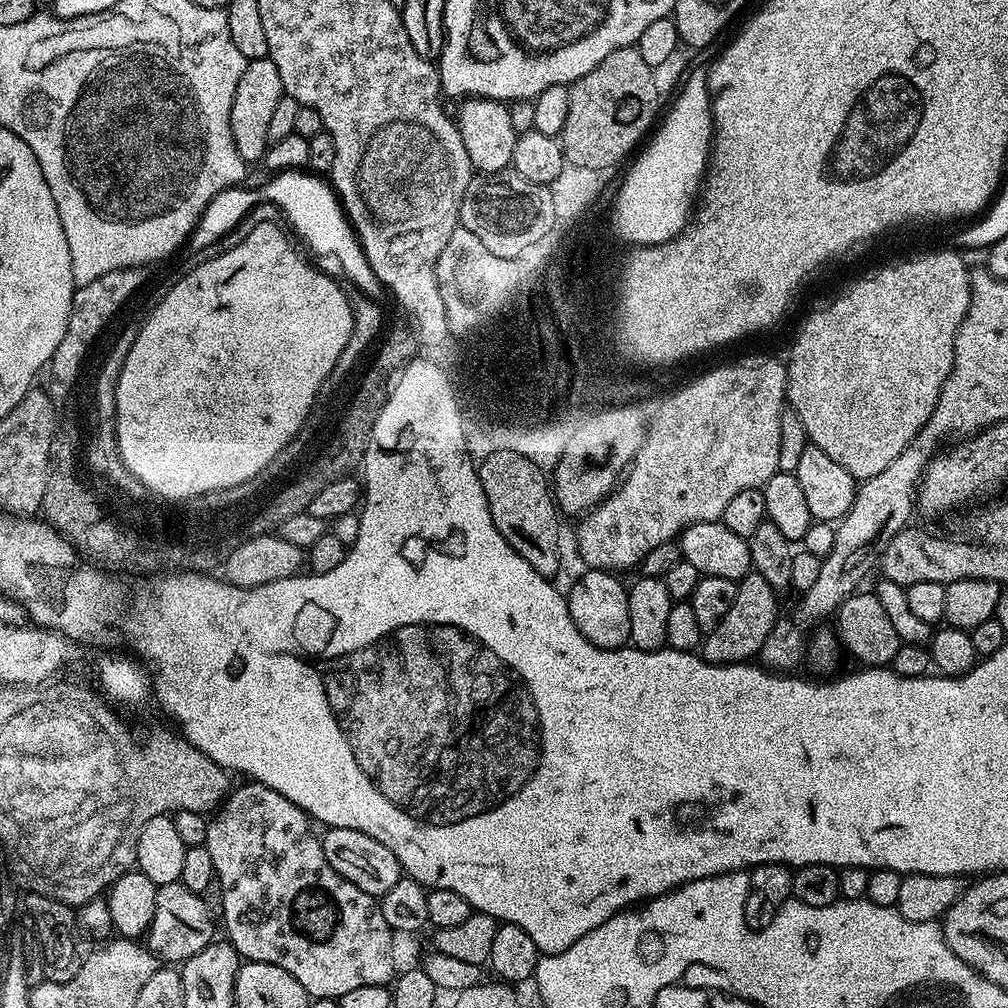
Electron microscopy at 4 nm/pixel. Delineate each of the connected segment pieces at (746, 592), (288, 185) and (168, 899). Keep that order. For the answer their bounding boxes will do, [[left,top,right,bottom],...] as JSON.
[[702,570,778,664],[188,169,357,255],[146,882,216,966]]

